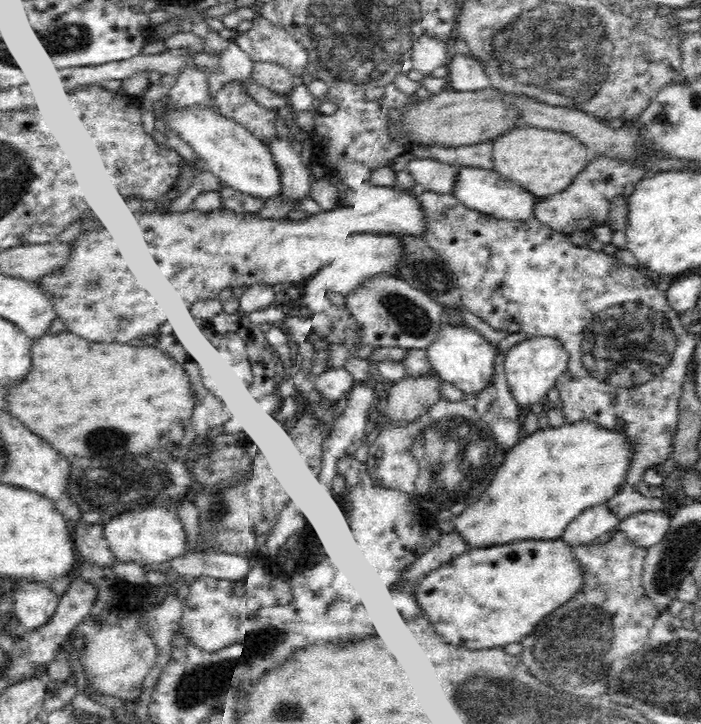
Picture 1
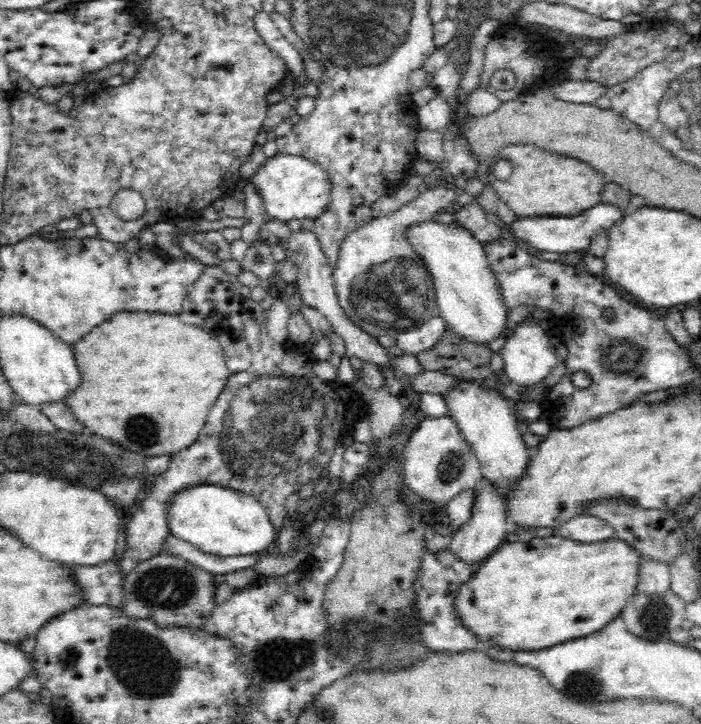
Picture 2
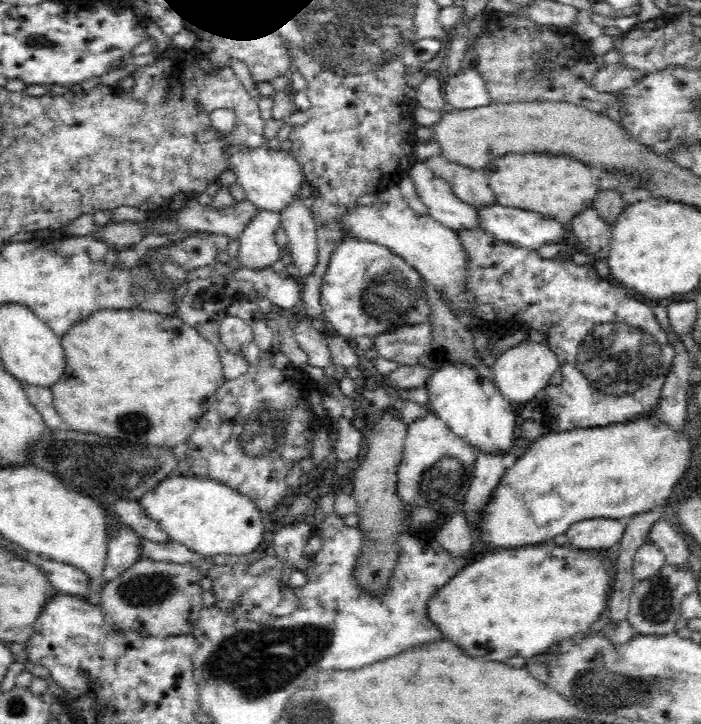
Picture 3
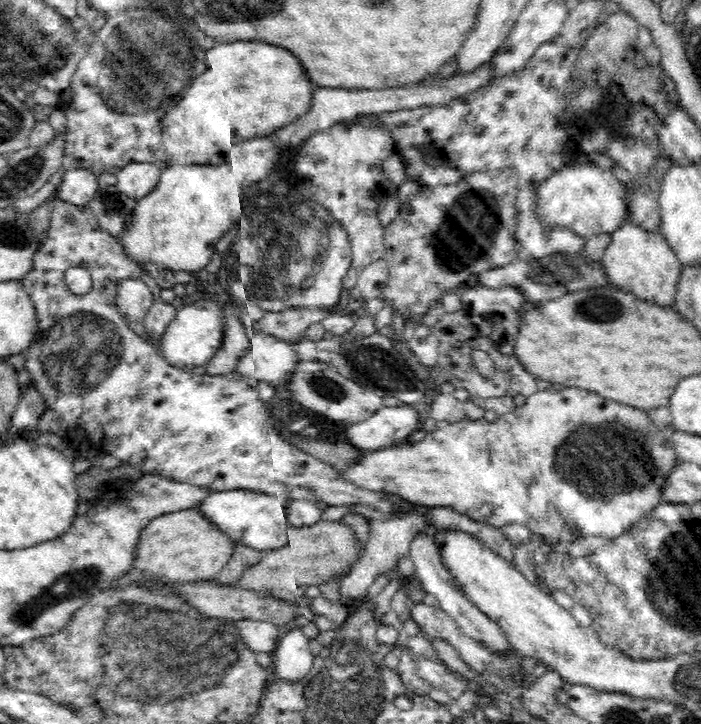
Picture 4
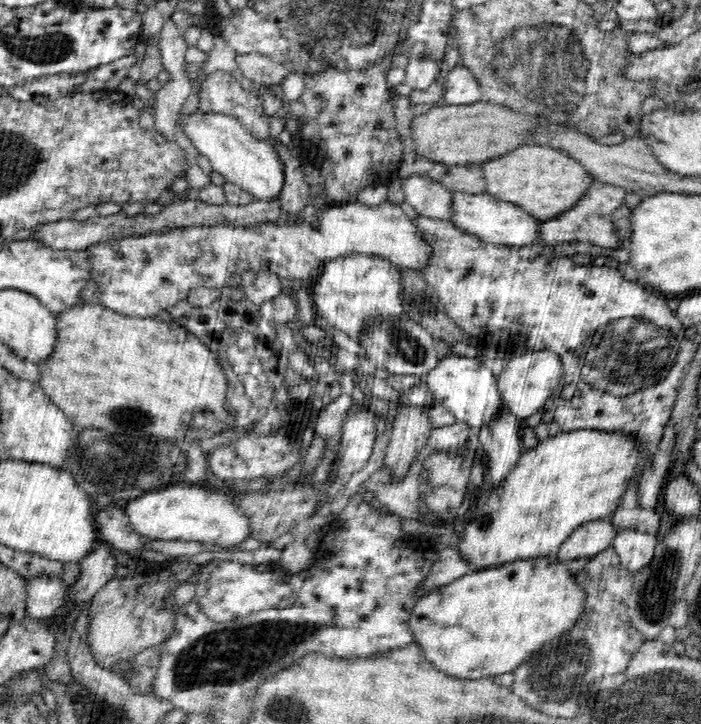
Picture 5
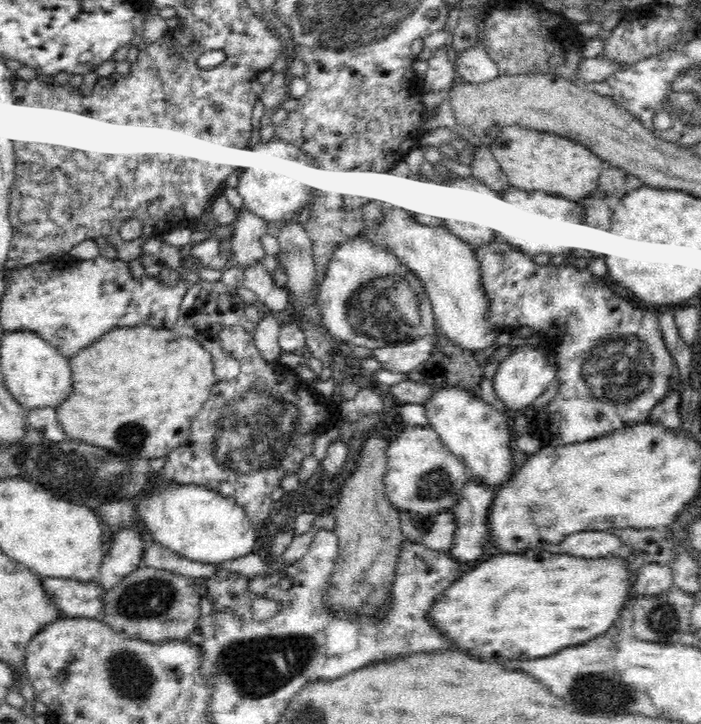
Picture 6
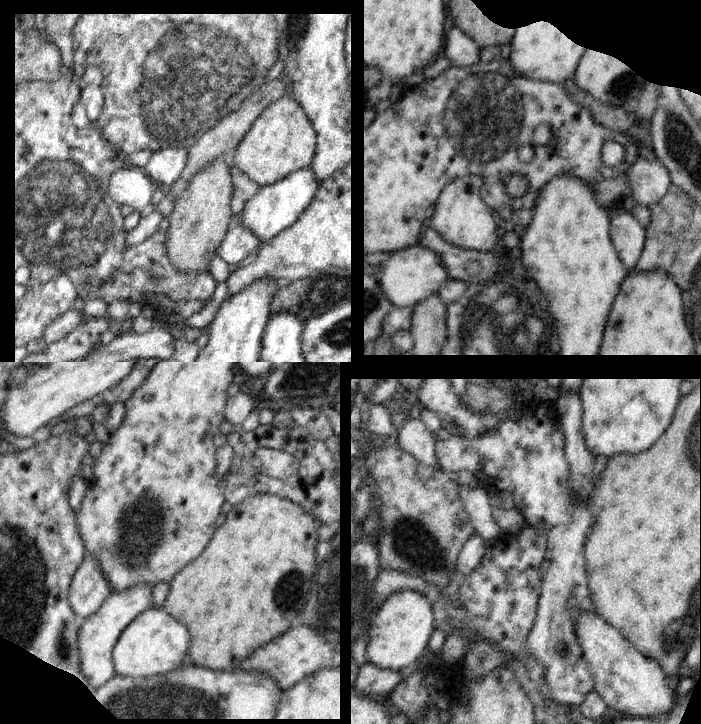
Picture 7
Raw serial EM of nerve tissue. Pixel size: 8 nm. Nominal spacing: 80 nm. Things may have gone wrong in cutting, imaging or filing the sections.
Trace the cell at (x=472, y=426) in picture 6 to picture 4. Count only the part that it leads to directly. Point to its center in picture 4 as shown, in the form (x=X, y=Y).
(x=267, y=357)

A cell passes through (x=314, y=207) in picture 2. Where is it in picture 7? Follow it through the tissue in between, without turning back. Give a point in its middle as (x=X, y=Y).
(x=73, y=376)

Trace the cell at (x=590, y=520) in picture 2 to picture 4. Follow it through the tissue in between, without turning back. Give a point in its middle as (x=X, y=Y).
(x=134, y=180)

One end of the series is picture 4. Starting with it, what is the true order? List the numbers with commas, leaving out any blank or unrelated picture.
4, 7, 1, 5, 3, 6, 2

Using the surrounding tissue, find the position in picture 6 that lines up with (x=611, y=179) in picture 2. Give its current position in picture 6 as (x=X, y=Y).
(x=611, y=163)

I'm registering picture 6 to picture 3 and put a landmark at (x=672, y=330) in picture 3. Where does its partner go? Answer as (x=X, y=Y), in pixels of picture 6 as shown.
(x=671, y=336)

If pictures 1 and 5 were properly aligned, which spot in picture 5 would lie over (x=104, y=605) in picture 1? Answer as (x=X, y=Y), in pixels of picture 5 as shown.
(x=110, y=586)

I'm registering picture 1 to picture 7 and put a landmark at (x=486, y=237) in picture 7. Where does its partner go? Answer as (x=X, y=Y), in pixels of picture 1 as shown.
(x=523, y=401)

